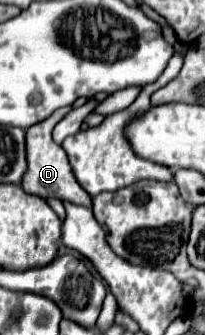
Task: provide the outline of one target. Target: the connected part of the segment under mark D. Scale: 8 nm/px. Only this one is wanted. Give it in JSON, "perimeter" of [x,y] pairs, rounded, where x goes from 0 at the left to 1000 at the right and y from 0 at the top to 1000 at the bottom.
{"perimeter":[[[317,316],[298,328],[268,328],[239,352],[220,352],[220,364],[190,364],[180,376],[141,376],[122,388],[122,436],[132,436],[132,507],[112,519],[112,561],[141,579],[180,579],[200,591],[220,585],[268,585],[288,597],[337,597],[395,615],[434,621],[434,579],[415,579],[415,567],[395,567],[395,555],[376,555],[376,537],[356,531],[356,507],[337,496],[337,472],[317,472],[317,454],[298,448],[288,430],[259,424],[249,394],[268,382],[268,370],[337,334],[346,322]]]}

